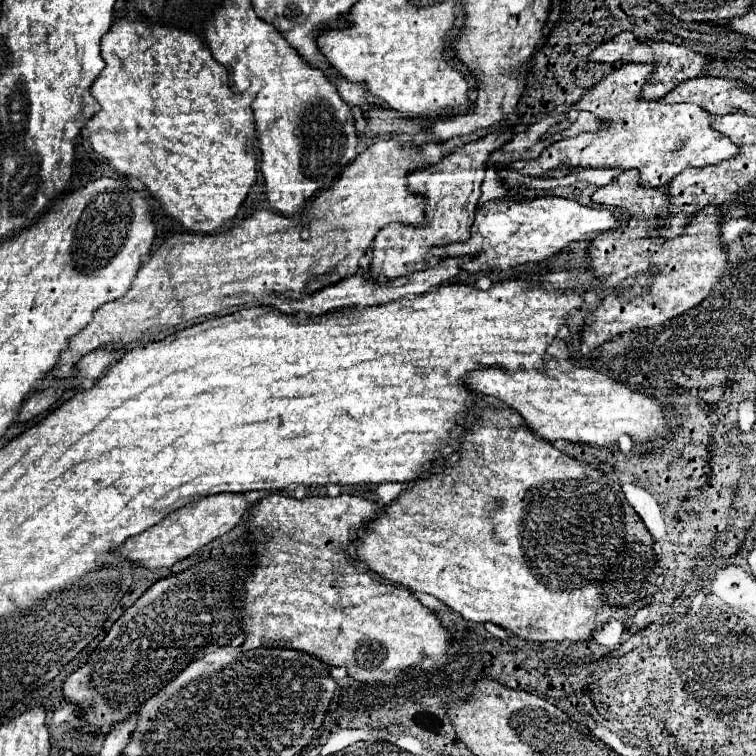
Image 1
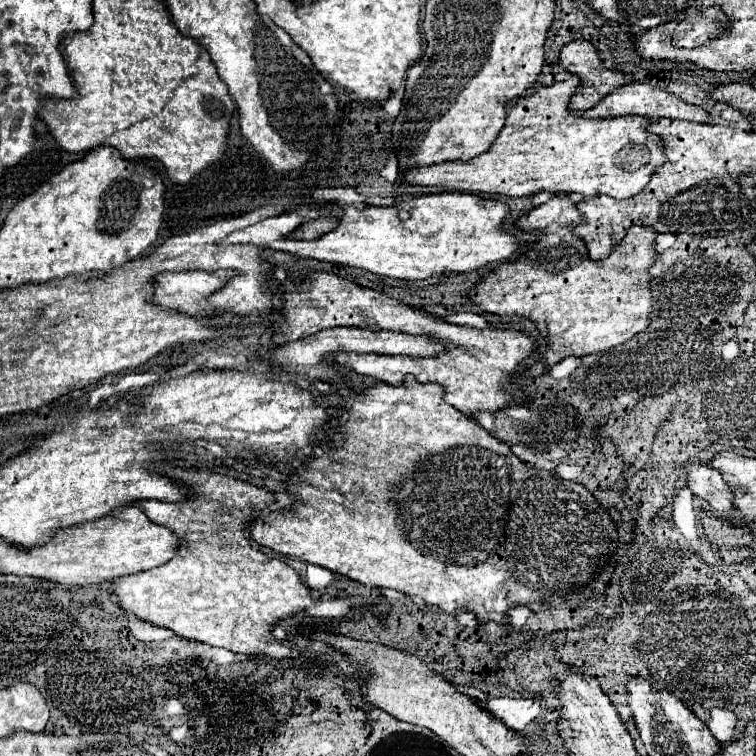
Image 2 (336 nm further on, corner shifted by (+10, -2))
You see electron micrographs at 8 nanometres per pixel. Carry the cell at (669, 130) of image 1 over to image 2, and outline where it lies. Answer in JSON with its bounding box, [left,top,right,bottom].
[404,77,666,199]

